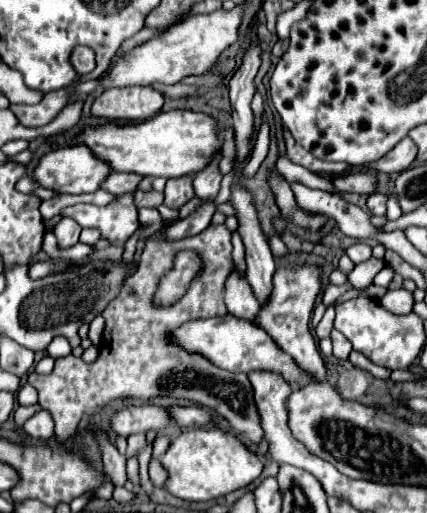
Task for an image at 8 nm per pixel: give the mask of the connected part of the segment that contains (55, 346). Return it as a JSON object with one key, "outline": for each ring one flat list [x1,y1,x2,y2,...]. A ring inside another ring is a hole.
{"outline":[[56,336,50,344,48,344,48,354,56,360,56,358,62,358,62,356,68,356,71,354,72,348,68,348,68,340,66,338,60,338,60,336]]}

